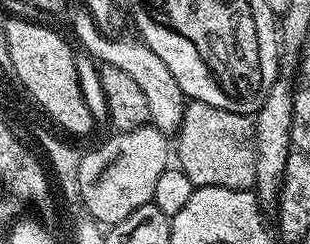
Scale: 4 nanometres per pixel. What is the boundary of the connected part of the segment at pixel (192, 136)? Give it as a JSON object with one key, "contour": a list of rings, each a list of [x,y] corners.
{"contour":[[[189,100],[184,107],[182,123],[174,134],[174,157],[178,168],[190,179],[193,187],[226,187],[227,189],[252,189],[256,183],[256,122],[249,114],[222,111],[222,107],[210,107],[210,103]]]}

